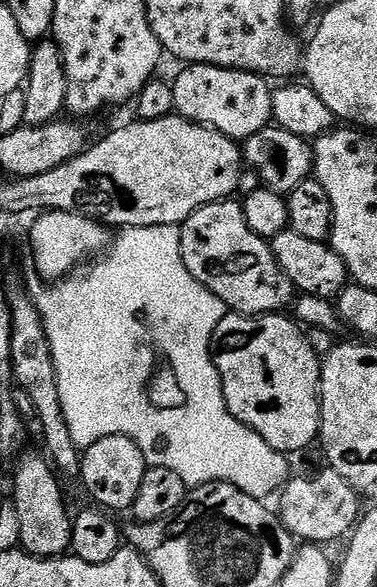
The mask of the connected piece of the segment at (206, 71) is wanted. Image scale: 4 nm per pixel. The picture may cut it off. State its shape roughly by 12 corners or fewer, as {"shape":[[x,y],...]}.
{"shape":[[205,63],[172,83],[183,118],[237,141],[272,123],[265,76]]}

